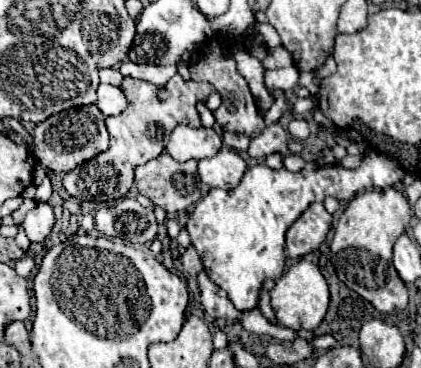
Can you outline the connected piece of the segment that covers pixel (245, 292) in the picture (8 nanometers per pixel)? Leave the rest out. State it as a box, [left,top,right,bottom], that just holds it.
[186,152,404,312]

